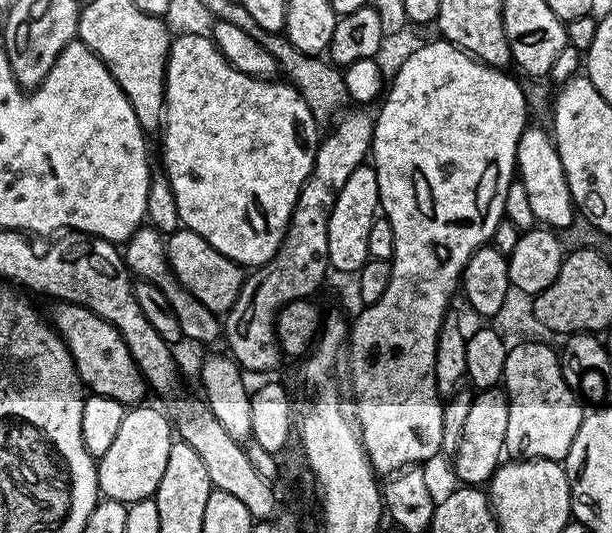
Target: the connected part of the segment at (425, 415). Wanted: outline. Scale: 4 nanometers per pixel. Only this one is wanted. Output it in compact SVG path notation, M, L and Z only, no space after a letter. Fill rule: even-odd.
M436 40L413 50L401 62L397 75L391 78L387 86L387 93L380 103L381 111L376 111L373 123L373 145L371 147L371 165L377 172L379 180L380 209L383 216L391 224L391 232L395 232L395 252L391 259L391 284L387 284L387 292L379 296L377 302L368 303L365 311L352 323L347 343L347 370L353 377L353 390L357 393L357 414L355 410L355 425L361 435L361 443L367 452L369 462L374 471L381 476L392 476L399 470L404 470L418 464L425 464L428 458L442 453L443 416L442 399L437 393L435 384L435 344L439 340L439 328L443 324L446 314L450 313L449 301L453 298L453 290L458 289L461 274L465 271L467 260L480 246L486 245L492 239L496 226L505 217L505 201L507 188L515 181L515 167L517 165L517 141L527 128L525 122L525 94L521 86L513 78L505 75L506 71L494 68L477 61L471 54L452 46L450 42Z

